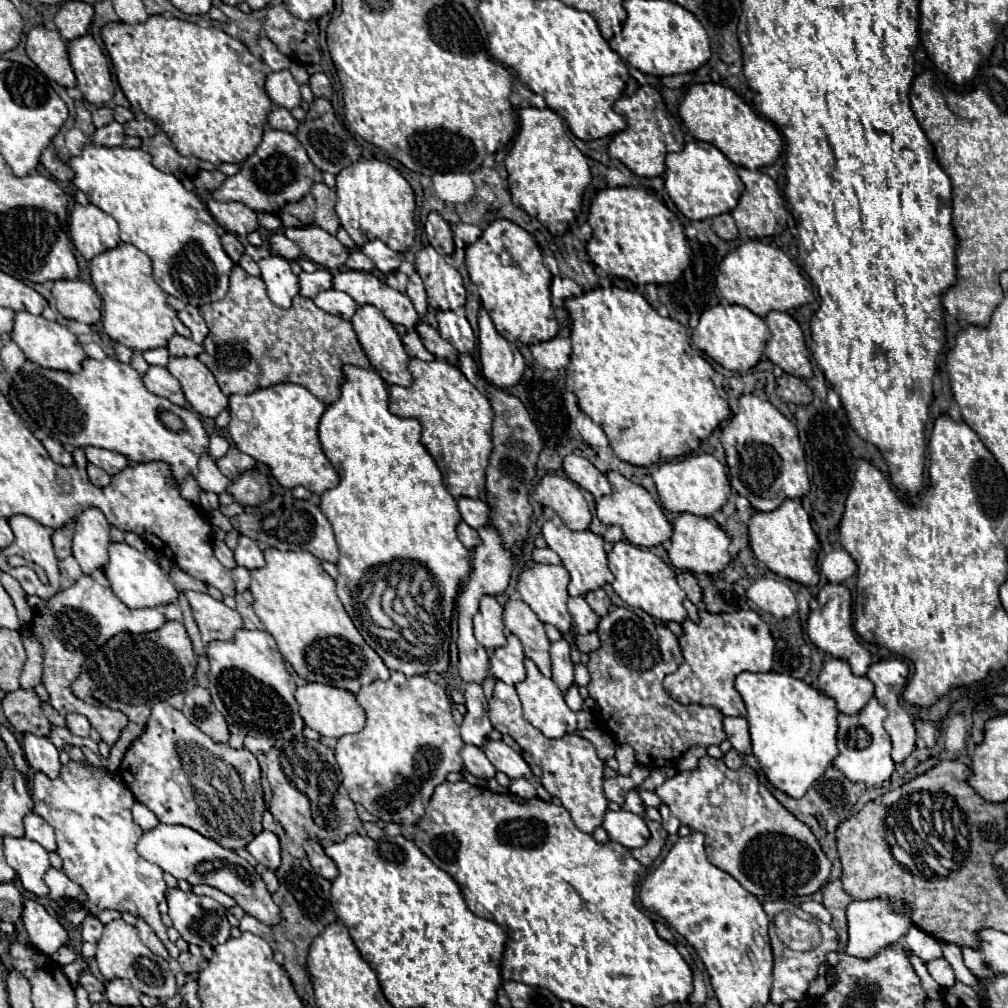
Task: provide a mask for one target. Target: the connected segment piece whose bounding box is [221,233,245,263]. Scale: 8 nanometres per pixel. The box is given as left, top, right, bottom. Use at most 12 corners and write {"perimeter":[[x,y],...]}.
{"perimeter":[[225,233],[221,237],[225,253],[237,263],[245,247],[241,241]]}

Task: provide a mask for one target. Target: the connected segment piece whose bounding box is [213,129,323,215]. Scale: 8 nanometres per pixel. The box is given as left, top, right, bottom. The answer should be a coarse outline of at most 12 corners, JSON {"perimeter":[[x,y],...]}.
{"perimeter":[[265,131],[253,157],[213,191],[277,215],[321,171],[297,137]]}

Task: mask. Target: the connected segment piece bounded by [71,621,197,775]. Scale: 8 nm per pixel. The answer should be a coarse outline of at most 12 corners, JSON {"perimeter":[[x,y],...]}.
{"perimeter":[[179,621],[117,633],[91,651],[73,693],[127,715],[117,773],[155,701],[191,683],[197,657]]}

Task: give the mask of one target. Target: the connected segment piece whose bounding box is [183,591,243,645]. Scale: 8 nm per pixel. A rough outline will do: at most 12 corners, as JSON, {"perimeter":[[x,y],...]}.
{"perimeter":[[183,591],[203,643],[231,641],[243,627],[235,609],[207,593]]}

